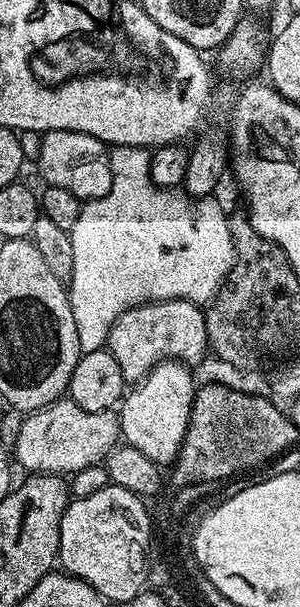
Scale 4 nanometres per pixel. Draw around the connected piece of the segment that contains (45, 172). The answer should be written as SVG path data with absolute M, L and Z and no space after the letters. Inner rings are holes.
M46 130L41 135L41 147L35 159L42 183L55 188L67 188L76 198L92 200L102 198L111 192L110 147L95 136L83 132Z

